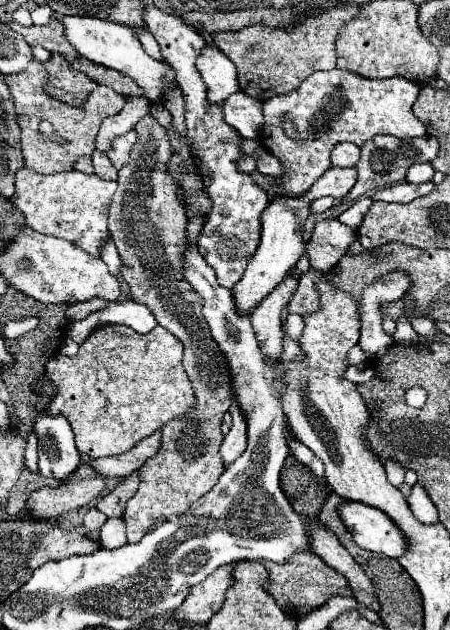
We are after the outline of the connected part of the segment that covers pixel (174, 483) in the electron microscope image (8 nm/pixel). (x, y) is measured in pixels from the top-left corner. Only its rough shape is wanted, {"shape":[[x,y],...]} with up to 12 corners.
{"shape":[[150,114],[108,230],[134,300],[182,340],[196,408],[162,428],[128,542],[224,472],[230,372],[184,278],[188,218]]}

